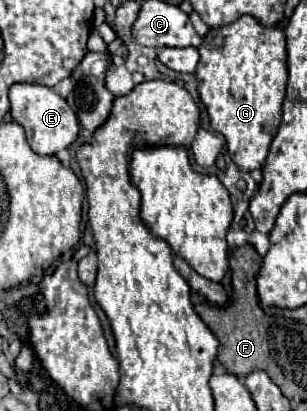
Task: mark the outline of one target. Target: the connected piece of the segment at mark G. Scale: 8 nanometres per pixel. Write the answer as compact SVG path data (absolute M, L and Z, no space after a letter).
M240 17L230 25L210 29L202 37L200 61L194 71L198 81L200 99L208 111L210 127L226 137L228 155L238 165L240 171L262 169L270 143L282 121L282 101L286 93L288 67L286 67L286 37L278 27L264 27L254 17Z

